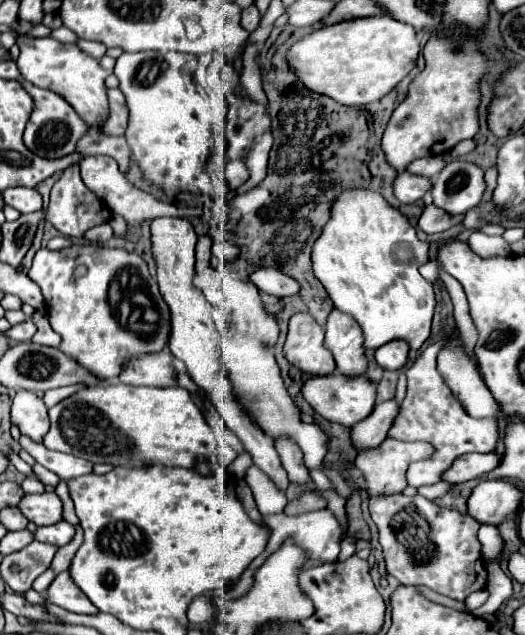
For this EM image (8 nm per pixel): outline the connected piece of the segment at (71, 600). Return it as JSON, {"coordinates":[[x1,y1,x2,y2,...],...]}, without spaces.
{"coordinates":[[69,570,61,572,53,584,47,590,47,602,57,604,69,612,77,612,77,614,95,614,99,612,91,600,81,592,81,588,71,580]]}

